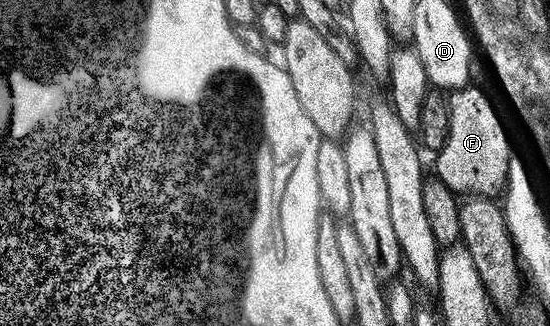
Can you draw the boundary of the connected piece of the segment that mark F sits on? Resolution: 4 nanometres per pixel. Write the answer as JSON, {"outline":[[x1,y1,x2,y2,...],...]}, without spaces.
{"outline":[[475,85,449,92,446,103,446,140,438,151,436,178,458,197,490,197,506,180,506,139,490,99]]}

